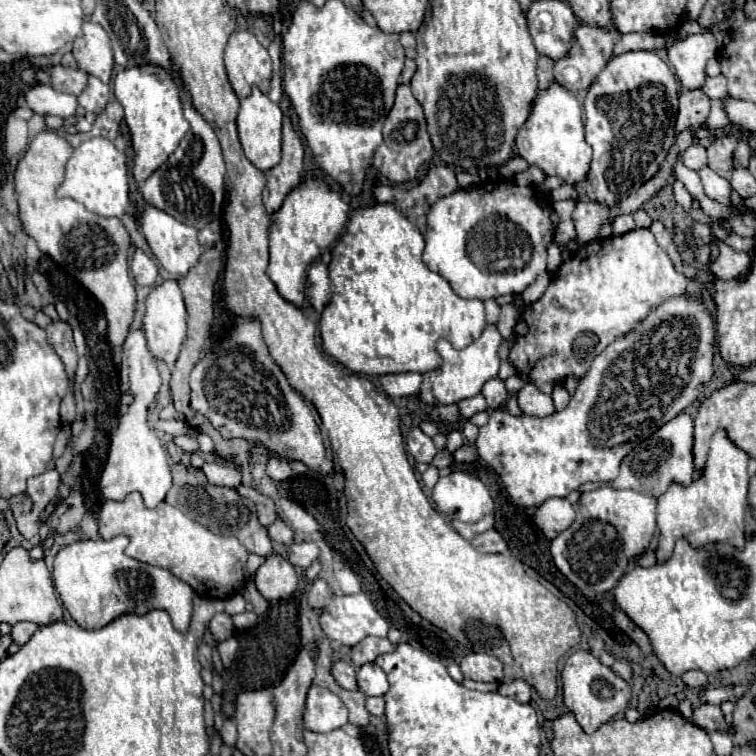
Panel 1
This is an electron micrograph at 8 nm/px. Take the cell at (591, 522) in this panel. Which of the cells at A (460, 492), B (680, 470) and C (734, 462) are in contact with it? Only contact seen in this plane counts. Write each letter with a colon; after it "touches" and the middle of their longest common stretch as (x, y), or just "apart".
A: apart
B: touches (632, 489)
C: touches (656, 515)

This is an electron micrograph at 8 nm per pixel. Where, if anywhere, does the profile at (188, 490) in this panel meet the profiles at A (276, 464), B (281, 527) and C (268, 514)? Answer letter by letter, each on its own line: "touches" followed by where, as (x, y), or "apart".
A: apart
B: touches (269, 536)
C: touches (254, 506)

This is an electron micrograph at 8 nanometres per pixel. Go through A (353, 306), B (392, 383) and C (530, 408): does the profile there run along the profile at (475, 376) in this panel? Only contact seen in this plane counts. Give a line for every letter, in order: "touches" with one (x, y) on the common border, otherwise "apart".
A: touches (453, 347)
B: touches (419, 386)
C: apart

